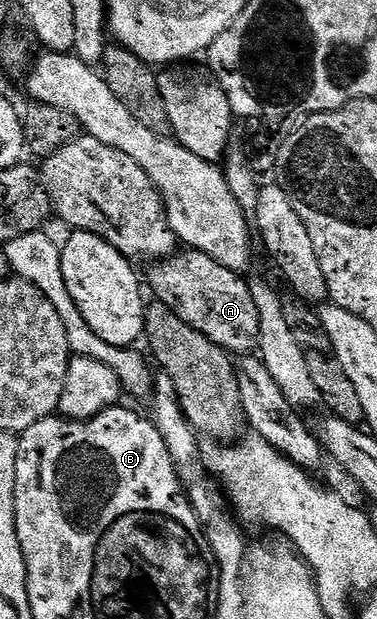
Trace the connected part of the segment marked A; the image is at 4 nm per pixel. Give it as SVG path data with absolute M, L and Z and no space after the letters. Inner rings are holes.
M193 249L157 260L150 271L153 298L172 309L186 325L204 333L218 347L234 355L251 354L258 346L260 319L247 280L239 272L220 265Z

